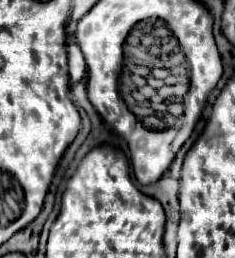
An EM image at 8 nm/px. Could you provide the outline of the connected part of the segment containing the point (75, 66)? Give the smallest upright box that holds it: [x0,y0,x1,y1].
[68,44,86,84]

